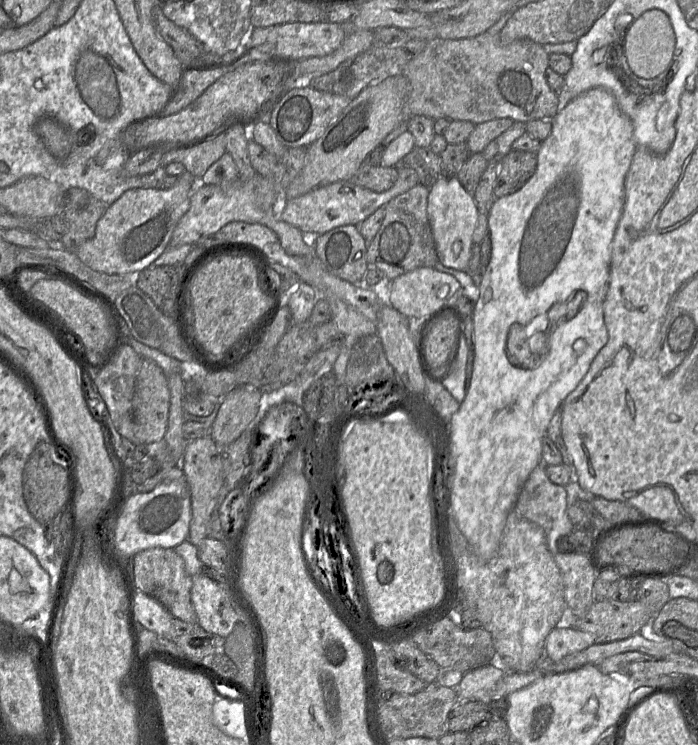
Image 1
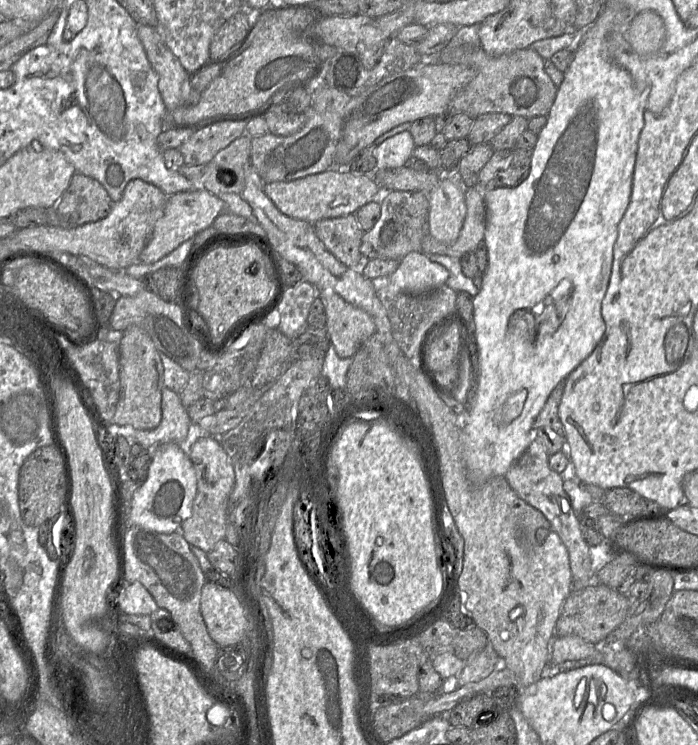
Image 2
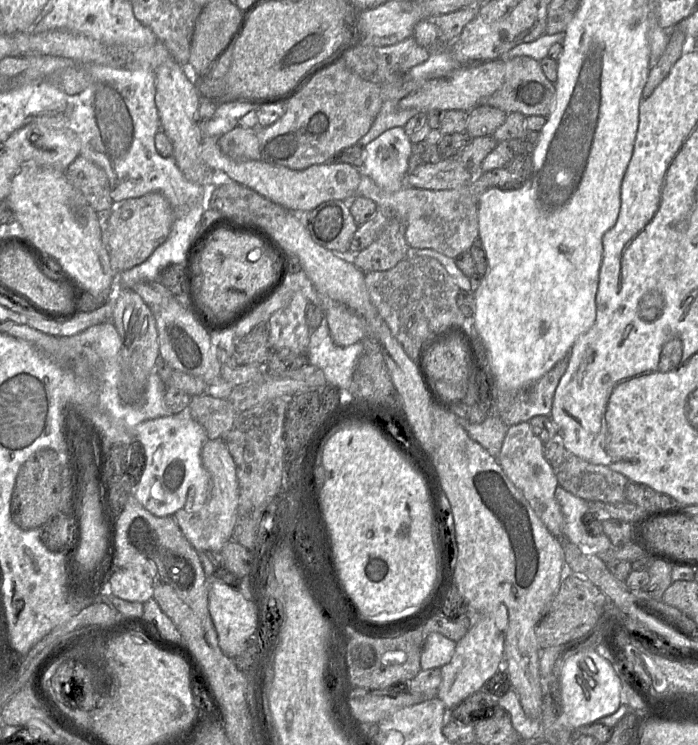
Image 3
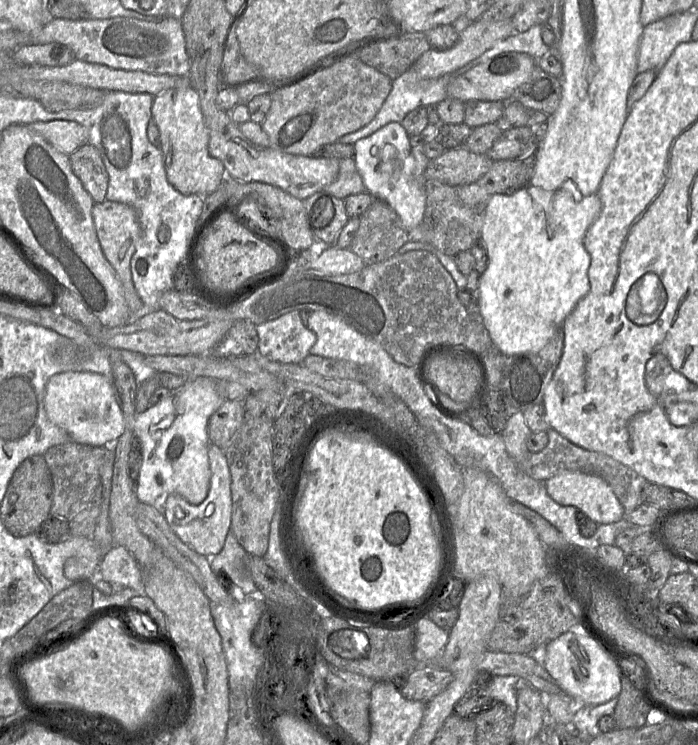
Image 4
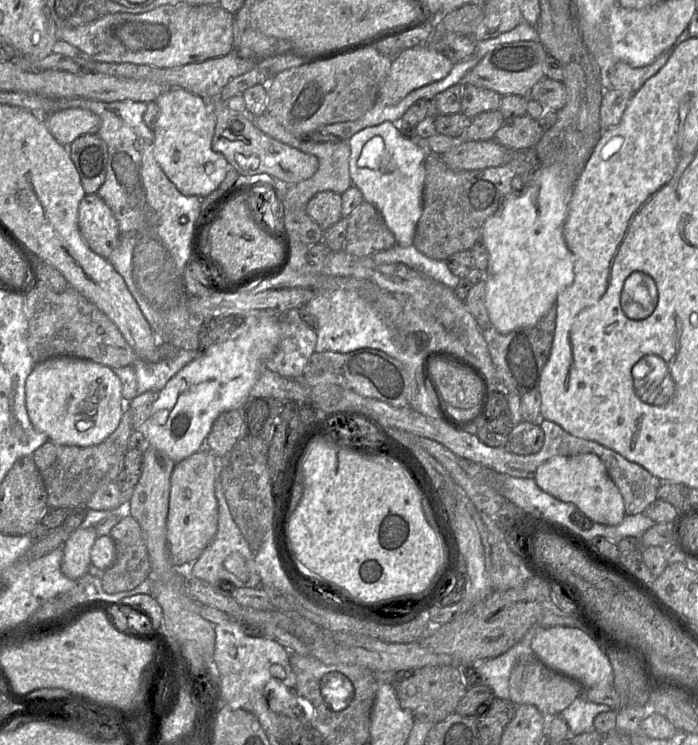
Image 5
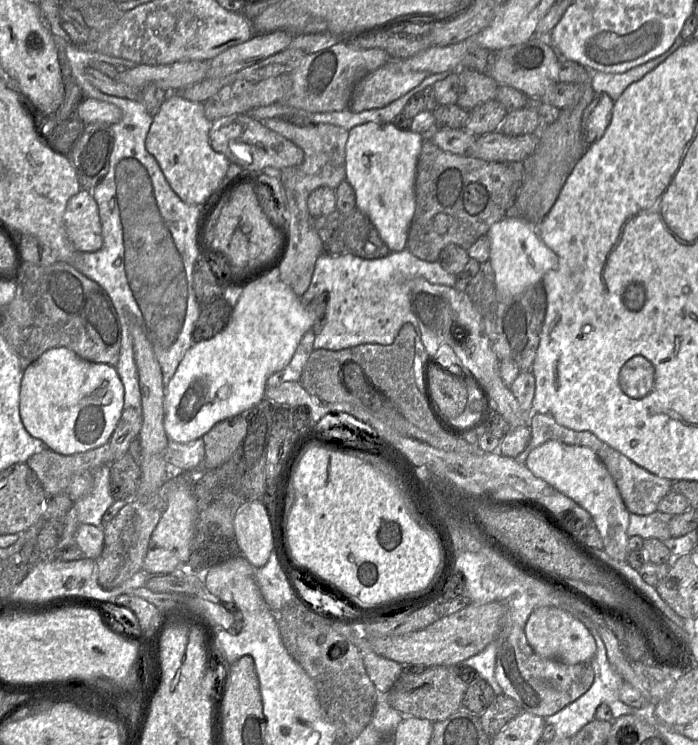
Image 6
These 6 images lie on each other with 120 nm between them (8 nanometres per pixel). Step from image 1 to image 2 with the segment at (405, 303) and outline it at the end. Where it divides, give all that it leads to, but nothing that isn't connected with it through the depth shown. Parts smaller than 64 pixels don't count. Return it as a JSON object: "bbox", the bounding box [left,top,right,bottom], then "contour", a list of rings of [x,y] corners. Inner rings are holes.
{"bbox":[389,251,449,295],"contour":[[[413,251],[399,261],[398,268],[389,276],[389,279],[393,286],[403,292],[426,295],[446,284],[448,277],[449,272],[444,266],[432,262],[422,251]]]}

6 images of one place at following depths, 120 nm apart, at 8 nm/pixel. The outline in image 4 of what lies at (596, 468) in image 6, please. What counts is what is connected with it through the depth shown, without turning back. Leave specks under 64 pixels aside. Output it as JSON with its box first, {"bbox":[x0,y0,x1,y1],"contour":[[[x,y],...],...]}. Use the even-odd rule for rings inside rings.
{"bbox":[545,470,625,524],"contour":[[[564,470],[545,481],[549,496],[561,505],[581,510],[597,524],[615,523],[625,517],[625,509],[610,485],[600,476],[580,471]]]}

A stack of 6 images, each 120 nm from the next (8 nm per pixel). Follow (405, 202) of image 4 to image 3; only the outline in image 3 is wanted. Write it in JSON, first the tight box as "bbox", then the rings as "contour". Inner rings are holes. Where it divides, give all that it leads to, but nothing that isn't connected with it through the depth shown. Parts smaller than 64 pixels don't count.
{"bbox":[362,127,412,192],"contour":[[[403,127],[386,130],[364,146],[362,172],[386,192],[396,192],[406,185],[412,142]]]}

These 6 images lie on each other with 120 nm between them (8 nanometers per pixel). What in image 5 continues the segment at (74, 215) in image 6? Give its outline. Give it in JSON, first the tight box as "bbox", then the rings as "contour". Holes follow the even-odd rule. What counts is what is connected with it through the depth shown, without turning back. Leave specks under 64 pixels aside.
{"bbox":[78,194,120,259],"contour":[[[86,194],[79,205],[78,222],[89,248],[108,259],[120,244],[119,226],[111,208],[97,194]]]}

